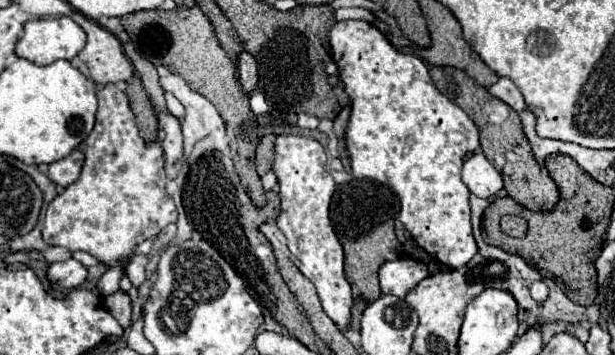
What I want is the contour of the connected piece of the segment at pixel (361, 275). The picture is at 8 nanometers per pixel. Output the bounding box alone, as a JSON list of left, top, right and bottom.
[330,180,402,330]

